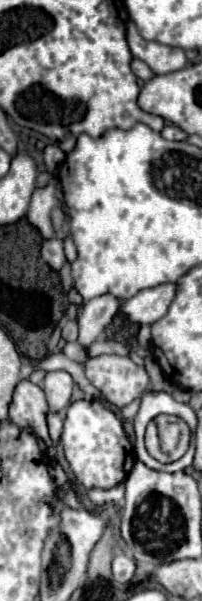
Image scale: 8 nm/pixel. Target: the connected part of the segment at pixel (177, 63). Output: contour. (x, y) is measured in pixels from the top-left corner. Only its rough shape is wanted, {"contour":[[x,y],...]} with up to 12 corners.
{"contour":[[132,21],[126,39],[134,57],[156,75],[186,65],[182,49],[142,39]]}

